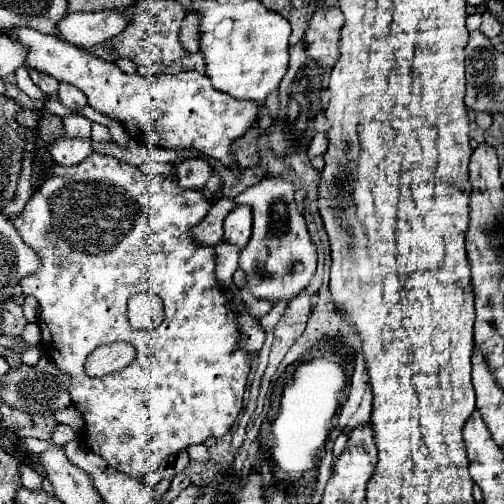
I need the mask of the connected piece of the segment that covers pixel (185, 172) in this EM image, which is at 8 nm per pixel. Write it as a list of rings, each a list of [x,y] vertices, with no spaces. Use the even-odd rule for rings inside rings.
[[[187,159],[183,163],[179,163],[175,167],[177,177],[179,177],[179,185],[185,189],[203,189],[207,179],[213,175],[211,167],[207,161],[203,159]]]

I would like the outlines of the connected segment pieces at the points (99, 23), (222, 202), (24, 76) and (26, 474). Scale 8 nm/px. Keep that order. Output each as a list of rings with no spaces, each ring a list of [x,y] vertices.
[[[119,11],[69,13],[59,23],[59,35],[77,47],[93,47],[119,35],[131,19]]]
[[[227,197],[217,199],[213,203],[211,211],[207,213],[207,217],[197,227],[193,227],[193,237],[203,245],[215,247],[219,243],[219,239],[223,239],[223,221],[231,213],[233,207],[235,207],[235,203],[231,199],[227,199]]]
[[[19,67],[19,69],[15,71],[15,79],[17,79],[17,85],[19,85],[29,97],[33,97],[33,99],[37,99],[37,97],[45,97],[43,91],[31,81],[29,73],[25,71],[25,67]]]
[[[23,465],[21,467],[21,481],[23,481],[23,487],[29,489],[29,491],[39,491],[43,487],[43,477],[39,473],[35,473],[31,467]]]

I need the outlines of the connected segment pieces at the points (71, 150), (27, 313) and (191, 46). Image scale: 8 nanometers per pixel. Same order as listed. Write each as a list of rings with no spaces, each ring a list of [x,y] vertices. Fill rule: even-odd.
[[[61,137],[49,145],[49,153],[59,165],[77,165],[93,153],[91,139],[69,139]]]
[[[25,297],[23,301],[23,317],[29,321],[29,323],[37,323],[37,299],[33,297]]]
[[[187,15],[187,19],[183,19],[181,31],[179,31],[179,39],[181,45],[189,51],[189,53],[197,53],[199,51],[199,43],[197,43],[197,17],[195,15]]]

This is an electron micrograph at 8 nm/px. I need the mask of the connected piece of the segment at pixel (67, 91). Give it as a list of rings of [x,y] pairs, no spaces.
[[[65,81],[59,83],[57,95],[59,95],[59,101],[61,101],[65,107],[69,107],[71,111],[77,111],[77,109],[81,109],[81,107],[87,105],[87,97],[83,95],[83,91],[79,91],[77,87],[73,87],[73,85],[65,83]]]

